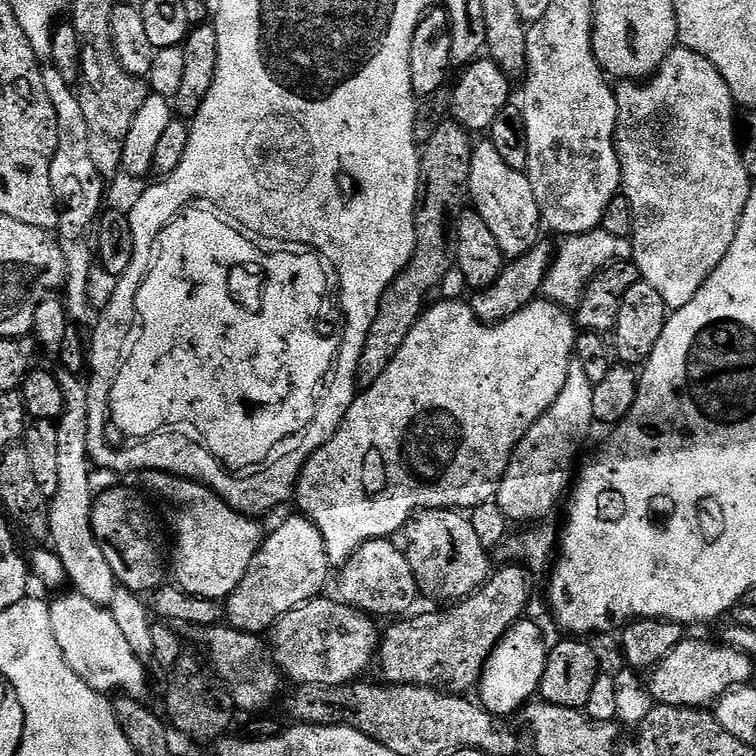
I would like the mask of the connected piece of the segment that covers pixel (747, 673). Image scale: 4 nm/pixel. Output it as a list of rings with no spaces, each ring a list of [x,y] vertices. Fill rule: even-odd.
[[[684,640],[680,645],[669,647],[665,652],[663,660],[651,669],[650,676],[652,681],[646,684],[648,696],[652,698],[657,705],[667,709],[679,710],[704,710],[704,707],[715,705],[716,701],[724,695],[725,692],[749,683],[752,676],[753,661],[745,653],[735,650],[730,646],[725,648],[716,648],[712,644],[703,644],[700,640]]]

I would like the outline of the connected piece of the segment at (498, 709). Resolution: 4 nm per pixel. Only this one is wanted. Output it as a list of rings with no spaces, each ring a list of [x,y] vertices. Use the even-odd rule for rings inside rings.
[[[527,622],[513,626],[498,642],[480,673],[478,693],[479,707],[492,716],[512,716],[521,711],[537,695],[542,674],[548,665],[549,653],[544,652],[544,644],[536,637],[536,632]]]

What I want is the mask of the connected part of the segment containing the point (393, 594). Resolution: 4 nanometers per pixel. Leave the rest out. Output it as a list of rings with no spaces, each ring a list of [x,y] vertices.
[[[365,546],[356,551],[346,563],[339,565],[340,577],[336,580],[336,596],[348,608],[357,608],[364,612],[365,617],[377,618],[376,616],[392,616],[388,618],[400,618],[415,600],[418,600],[414,574],[410,570],[410,562],[404,558],[403,551],[388,546]]]

